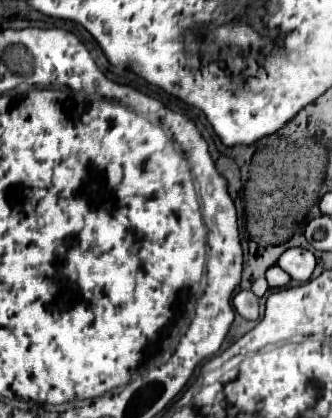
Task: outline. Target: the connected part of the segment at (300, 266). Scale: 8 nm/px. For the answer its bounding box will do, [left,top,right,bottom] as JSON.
[278,248,316,282]

